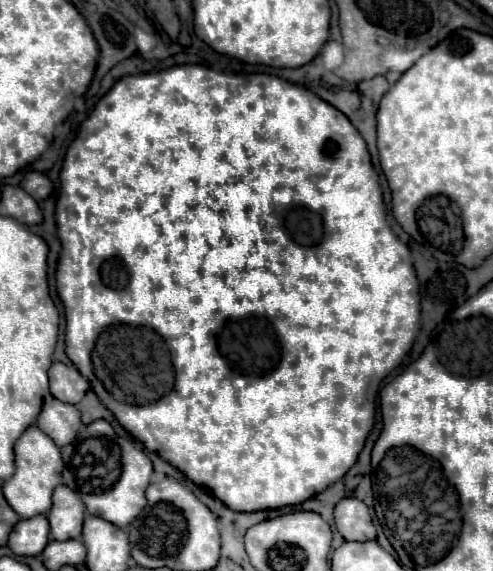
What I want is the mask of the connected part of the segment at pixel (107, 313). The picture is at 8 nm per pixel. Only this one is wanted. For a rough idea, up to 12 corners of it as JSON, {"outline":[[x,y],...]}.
{"outline":[[120,78],[66,354],[236,512],[358,460],[420,328],[306,86]]}

